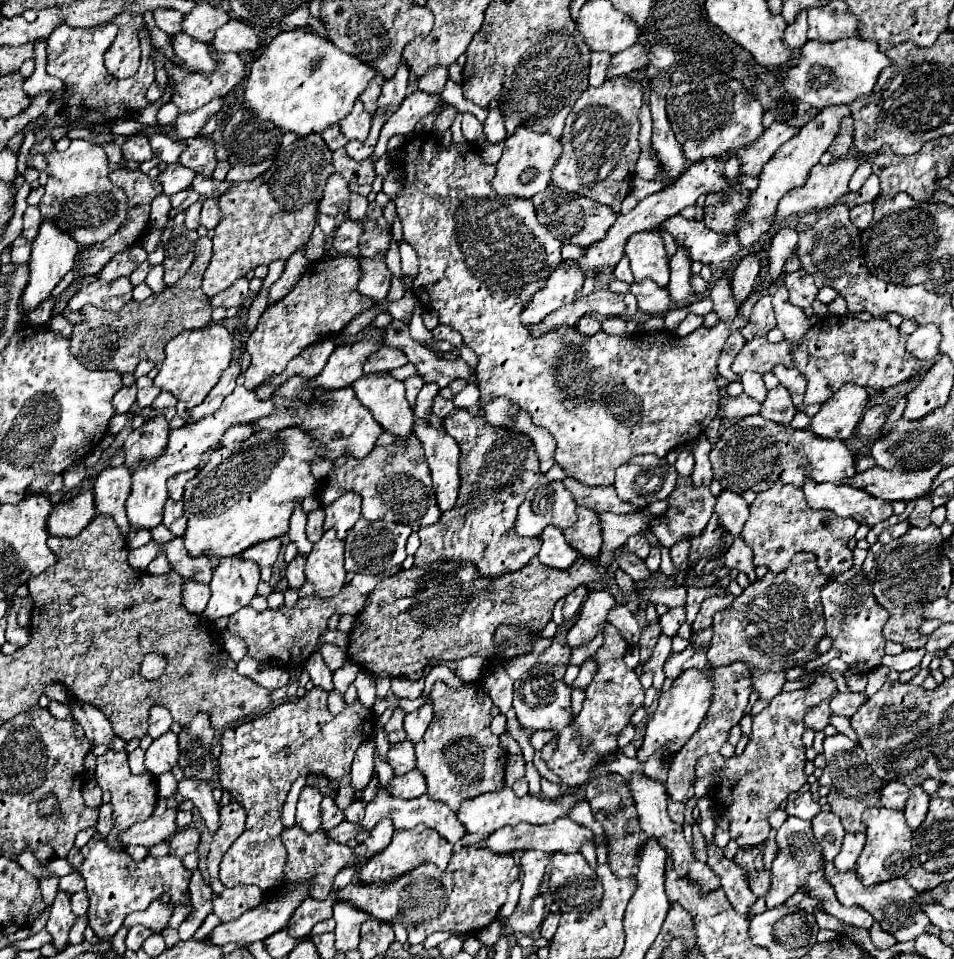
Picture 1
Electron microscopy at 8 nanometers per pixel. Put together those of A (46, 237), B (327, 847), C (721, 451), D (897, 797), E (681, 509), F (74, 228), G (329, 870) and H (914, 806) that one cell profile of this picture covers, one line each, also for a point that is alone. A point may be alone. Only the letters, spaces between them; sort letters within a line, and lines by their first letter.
A
B G
C
D
E
F
H

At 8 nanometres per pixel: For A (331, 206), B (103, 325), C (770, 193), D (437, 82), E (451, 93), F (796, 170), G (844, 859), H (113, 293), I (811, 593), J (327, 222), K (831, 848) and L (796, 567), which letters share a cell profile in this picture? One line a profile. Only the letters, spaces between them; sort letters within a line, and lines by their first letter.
A
B
C F
D
E
G
H
I L
J
K

